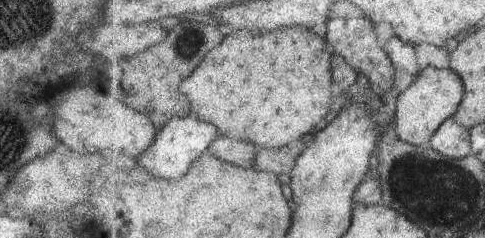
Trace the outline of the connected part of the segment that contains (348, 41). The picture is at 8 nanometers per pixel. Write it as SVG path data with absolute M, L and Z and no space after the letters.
M339 19L329 20L327 23L326 36L327 42L338 54L341 54L353 69L359 74L364 74L370 85L371 96L380 99L383 91L389 91L393 84L395 71L393 62L390 57L383 51L382 47L377 45L377 37L373 33L373 23L369 19Z

